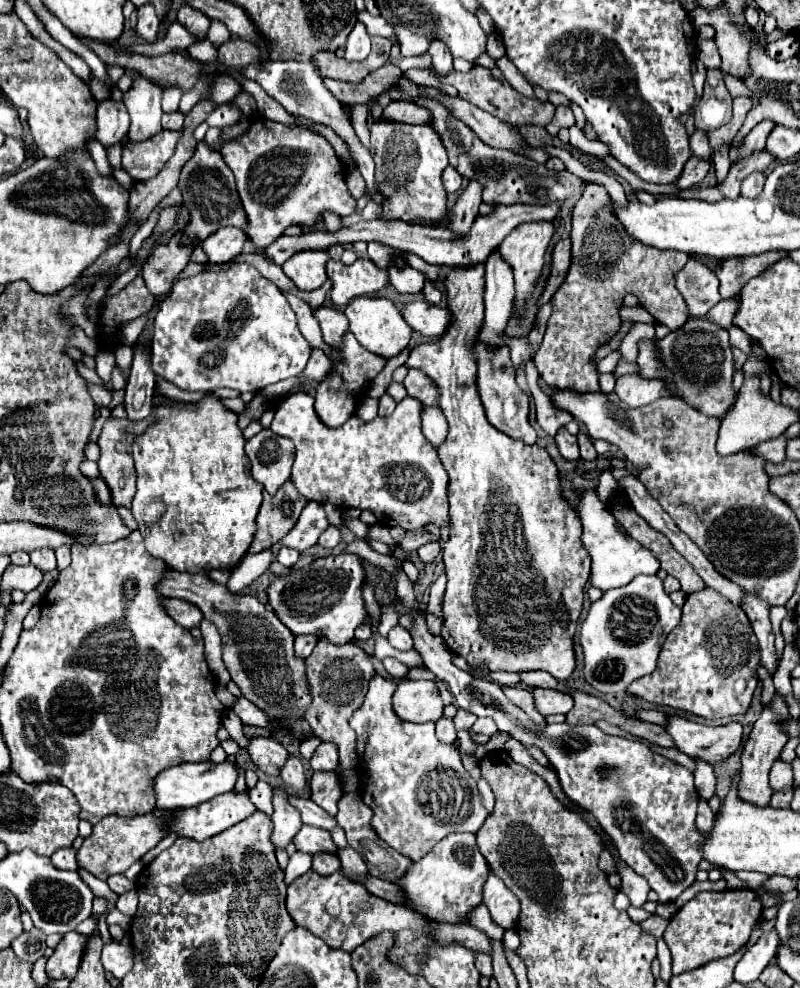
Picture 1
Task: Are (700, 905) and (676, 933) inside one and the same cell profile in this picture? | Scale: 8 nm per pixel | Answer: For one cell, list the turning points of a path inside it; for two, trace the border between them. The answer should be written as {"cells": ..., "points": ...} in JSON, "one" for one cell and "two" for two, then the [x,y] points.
{"cells":"one","points":[[688,920]]}

